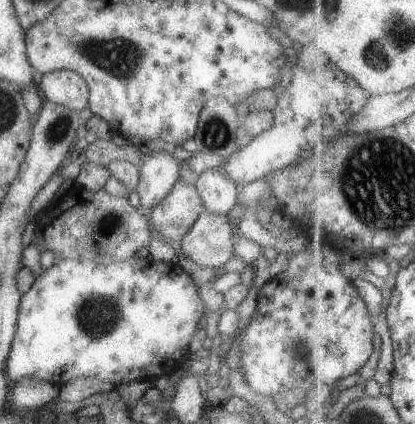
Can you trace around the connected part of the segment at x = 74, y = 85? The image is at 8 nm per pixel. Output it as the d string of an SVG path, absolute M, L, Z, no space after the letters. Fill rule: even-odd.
M68 69L50 71L39 75L36 82L44 100L78 112L89 105L88 85L77 72Z

